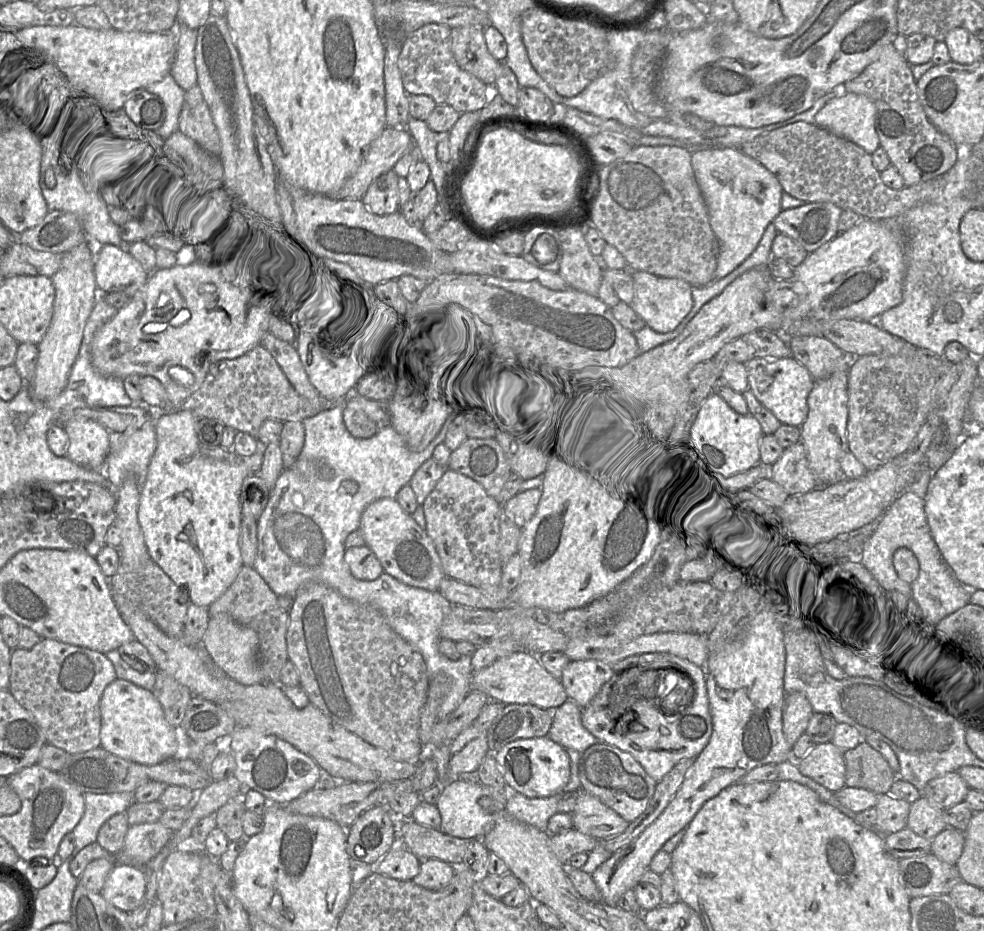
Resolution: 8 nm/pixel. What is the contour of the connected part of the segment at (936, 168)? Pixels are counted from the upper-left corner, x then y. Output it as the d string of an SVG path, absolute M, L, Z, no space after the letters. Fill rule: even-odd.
M885 46L877 60L858 76L845 82L842 88L845 93L861 94L874 102L875 127L880 146L903 178L905 186L933 179L955 165L958 160L957 146L928 119L918 98L917 81L911 65L895 46Z

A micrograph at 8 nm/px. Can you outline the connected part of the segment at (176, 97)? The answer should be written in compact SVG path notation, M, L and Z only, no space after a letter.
M167 74L161 81L150 84L136 92L136 94L140 93L152 94L163 107L164 125L157 140L159 145L175 138L177 136L176 123L184 105L185 91L176 84L171 74Z

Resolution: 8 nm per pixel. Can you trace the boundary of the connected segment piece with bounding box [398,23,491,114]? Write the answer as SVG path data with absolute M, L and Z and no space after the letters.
M426 24L408 35L401 47L398 67L404 90L408 95L426 95L432 98L437 105L449 105L460 114L481 111L491 97L491 87L463 70L455 61L451 51L451 28L445 25Z

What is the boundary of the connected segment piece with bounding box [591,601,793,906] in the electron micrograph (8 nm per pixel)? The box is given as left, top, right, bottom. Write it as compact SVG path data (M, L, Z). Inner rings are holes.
M774 601L764 611L760 611L733 639L729 639L717 653L711 653L706 663L706 687L712 717L712 734L708 744L694 759L684 781L661 815L631 844L614 852L611 857L592 874L603 903L616 906L620 897L629 889L634 889L641 876L649 869L655 854L666 841L685 829L706 801L721 790L734 784L755 767L764 764L779 764L790 759L792 747L783 733L782 711L786 693L784 673L786 663L787 630L779 618L779 601Z

